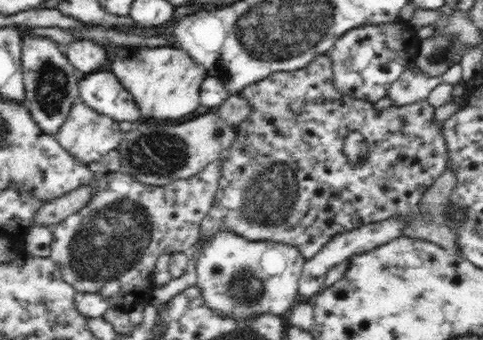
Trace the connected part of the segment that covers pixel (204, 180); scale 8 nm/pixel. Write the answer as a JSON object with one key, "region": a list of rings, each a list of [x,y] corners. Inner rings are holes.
{"region":[[[222,159],[207,165],[193,177],[171,181],[162,186],[141,183],[132,175],[121,171],[108,172],[97,181],[98,187],[94,189],[89,204],[52,227],[53,240],[49,258],[58,265],[63,280],[70,282],[77,292],[99,294],[109,302],[109,307],[127,312],[135,306],[146,305],[149,303],[147,297],[133,297],[137,291],[147,289],[147,283],[152,281],[149,271],[143,271],[141,267],[156,265],[158,259],[165,254],[191,252],[199,241],[202,220],[212,207],[221,176]],[[137,277],[143,279],[143,285],[131,285],[131,281],[135,283]]]}

